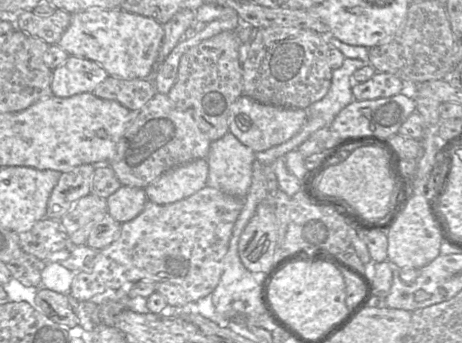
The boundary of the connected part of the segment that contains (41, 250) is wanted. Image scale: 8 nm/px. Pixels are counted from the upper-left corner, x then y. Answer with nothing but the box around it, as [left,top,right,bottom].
[18,217,75,262]

